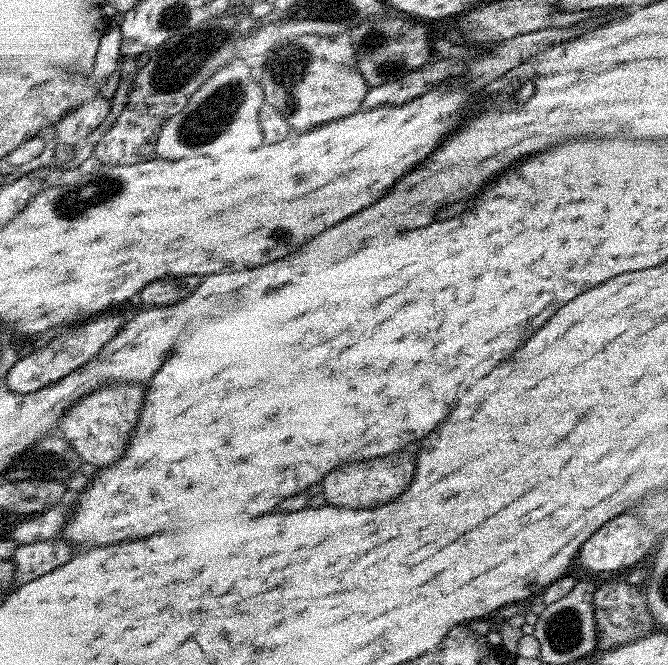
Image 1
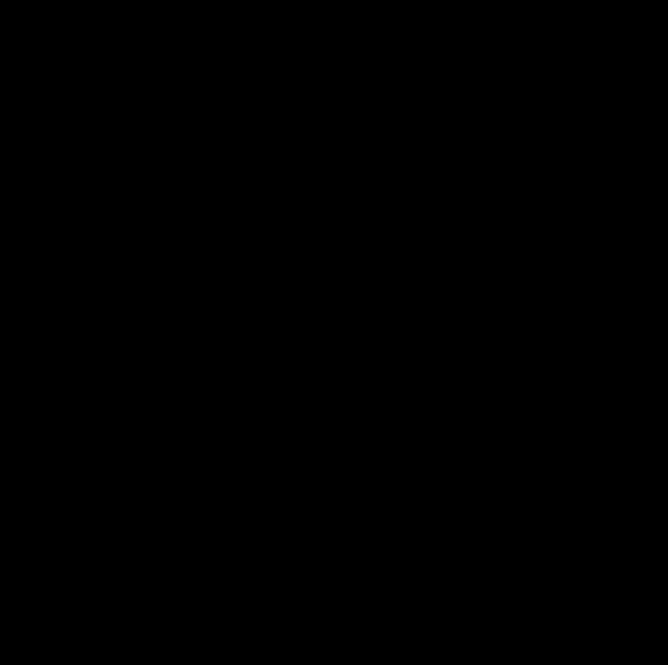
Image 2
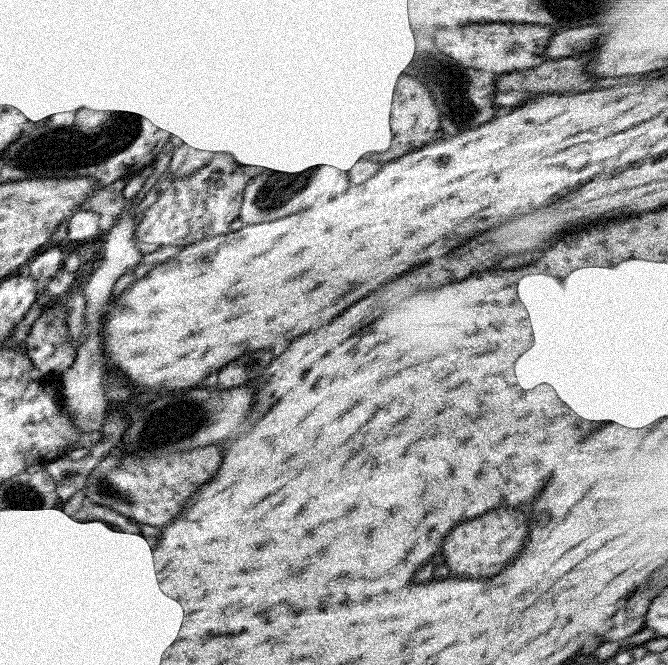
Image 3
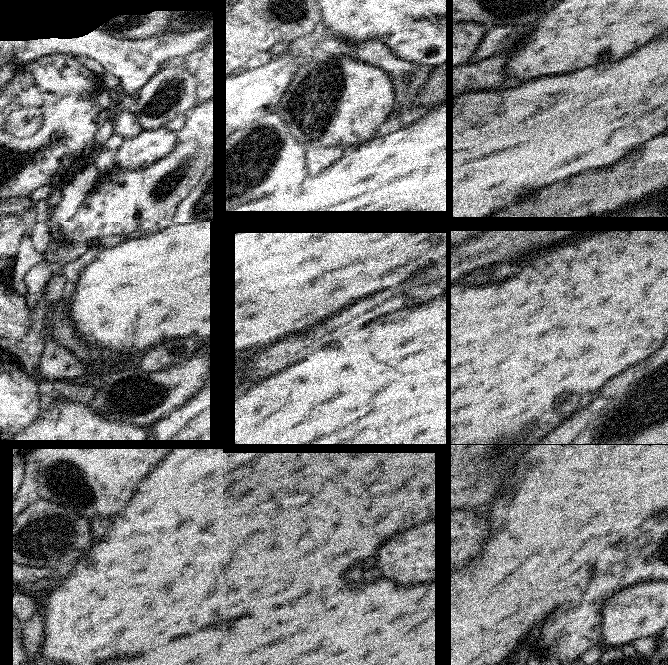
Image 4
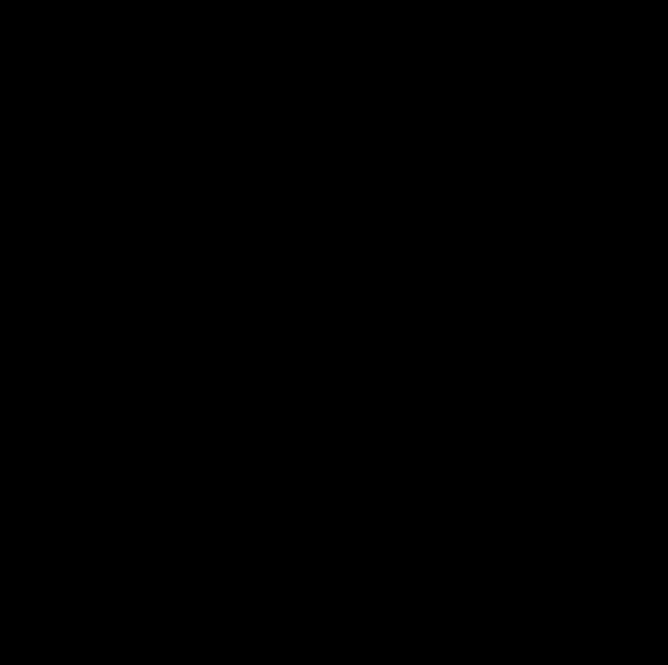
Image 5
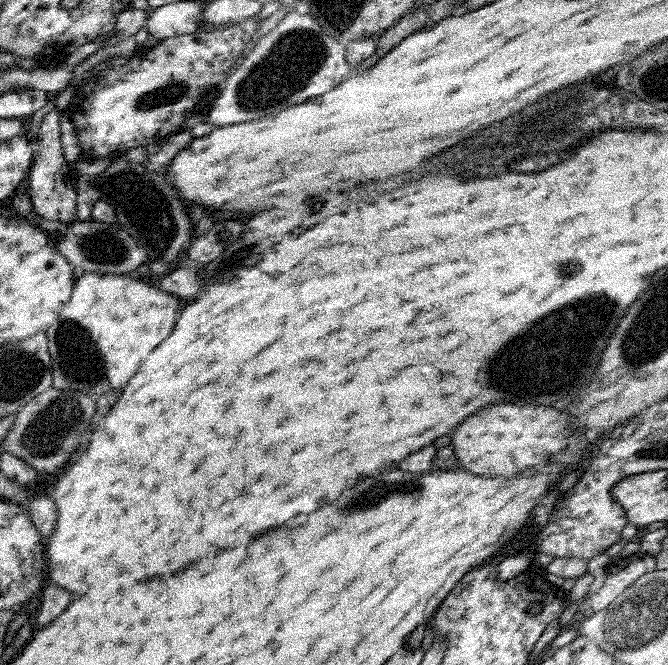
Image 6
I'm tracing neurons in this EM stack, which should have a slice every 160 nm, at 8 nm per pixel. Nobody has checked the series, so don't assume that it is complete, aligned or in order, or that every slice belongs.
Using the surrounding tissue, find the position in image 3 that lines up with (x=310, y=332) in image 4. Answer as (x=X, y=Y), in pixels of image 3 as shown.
(x=349, y=311)

